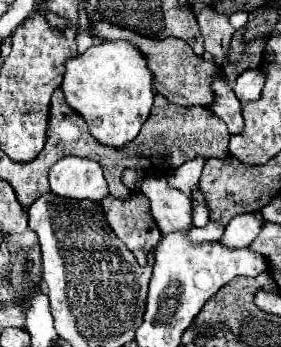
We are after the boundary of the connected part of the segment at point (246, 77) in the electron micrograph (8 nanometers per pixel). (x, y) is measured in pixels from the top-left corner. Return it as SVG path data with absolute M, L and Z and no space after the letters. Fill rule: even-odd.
M259 68L247 70L235 80L233 92L239 98L239 102L255 102L255 100L261 98L263 84L265 84L265 76Z

